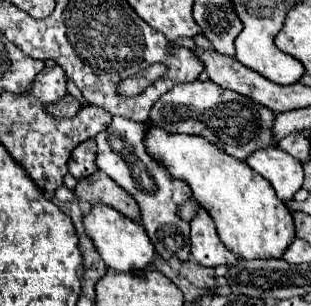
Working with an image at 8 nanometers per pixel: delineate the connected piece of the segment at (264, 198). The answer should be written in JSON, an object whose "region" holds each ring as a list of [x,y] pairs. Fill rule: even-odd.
{"region":[[[149,127],[147,149],[155,155],[177,179],[189,183],[193,197],[213,217],[219,239],[239,259],[281,259],[295,239],[293,213],[277,199],[273,187],[261,175],[255,175],[247,163],[231,159],[211,147],[205,139],[191,135],[167,135],[159,127]]]}

